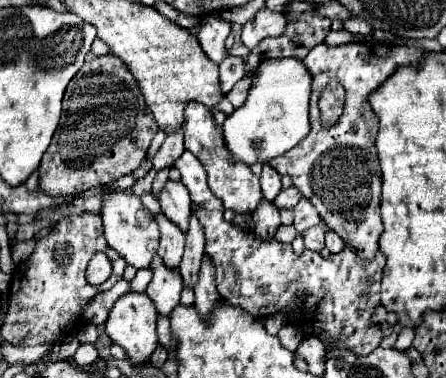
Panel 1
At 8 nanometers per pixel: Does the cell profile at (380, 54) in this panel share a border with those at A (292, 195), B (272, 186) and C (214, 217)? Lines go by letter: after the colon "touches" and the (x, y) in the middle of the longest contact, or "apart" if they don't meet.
A: touches (298, 190)
B: touches (274, 169)
C: touches (359, 255)

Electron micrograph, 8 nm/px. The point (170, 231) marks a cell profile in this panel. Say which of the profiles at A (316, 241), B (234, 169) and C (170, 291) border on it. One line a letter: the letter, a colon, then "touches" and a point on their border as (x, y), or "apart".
A: apart
B: apart
C: touches (165, 263)

